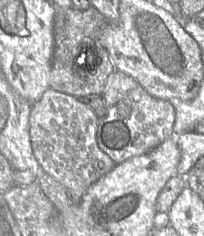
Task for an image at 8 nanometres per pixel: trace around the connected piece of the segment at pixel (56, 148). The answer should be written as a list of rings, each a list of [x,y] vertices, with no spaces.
[[[47,89],[42,97],[31,105],[29,132],[33,153],[43,170],[65,186],[72,197],[80,197],[88,188],[116,165],[98,146],[96,133],[99,118],[90,105],[72,95]]]

